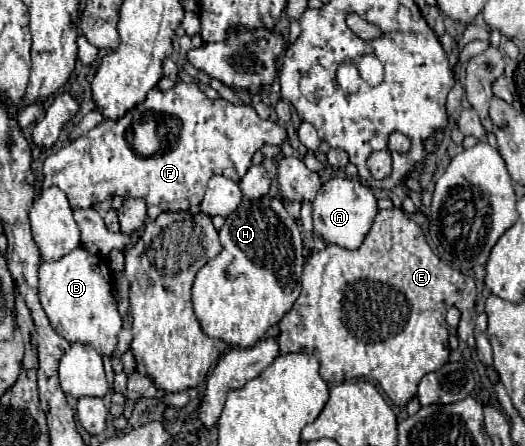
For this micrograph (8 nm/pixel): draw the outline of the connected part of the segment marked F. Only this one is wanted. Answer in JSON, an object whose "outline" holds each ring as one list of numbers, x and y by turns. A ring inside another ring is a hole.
{"outline":[[178,82,172,90,166,90,166,92,154,88,148,96,152,98,136,104,116,122,104,120,100,126,92,128,84,136,72,140,68,146,50,154,44,162,44,170,42,170,44,180,42,180,40,192,44,192,44,188,58,186,68,196,68,202,72,208,92,208,94,204,104,202,106,198,118,194,122,198,128,198,128,196,142,198,146,204,160,206,162,210,188,210,192,204,202,202,206,184,214,174,222,174,238,182,252,166,254,152,262,150,264,144,282,146,288,140,288,132,284,126,272,120,262,120,252,106,234,106,226,100,210,100,194,82],[150,118,158,118,158,120,168,118,168,138,164,138,164,142,168,142,168,152,162,150,156,156,142,158,132,148,128,134,132,134,132,128,138,120,146,122]]}

